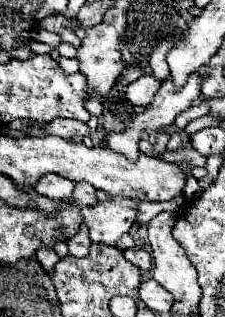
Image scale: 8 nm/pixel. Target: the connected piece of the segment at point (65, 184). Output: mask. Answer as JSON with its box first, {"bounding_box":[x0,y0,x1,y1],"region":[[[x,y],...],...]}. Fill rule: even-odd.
{"bounding_box":[34,175,72,201],"region":[[[60,175],[40,177],[40,181],[36,181],[36,185],[34,185],[34,191],[36,191],[38,195],[50,197],[50,199],[54,199],[54,201],[70,199],[68,195],[72,193],[72,181],[60,177]]]}

